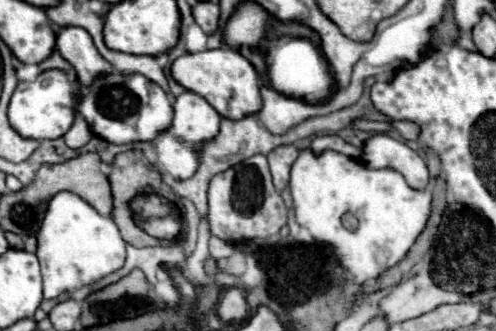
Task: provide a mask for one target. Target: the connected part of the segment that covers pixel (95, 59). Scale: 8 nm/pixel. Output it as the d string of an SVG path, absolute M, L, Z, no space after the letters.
M80 27L58 29L56 49L76 69L78 81L84 87L90 87L94 83L94 79L112 73L110 63L106 63L106 59L102 59L102 55L98 55L98 49L94 47L90 33Z

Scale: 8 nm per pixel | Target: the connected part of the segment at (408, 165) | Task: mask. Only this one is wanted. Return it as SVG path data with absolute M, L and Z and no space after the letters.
M372 135L362 143L362 153L358 157L370 169L394 169L408 179L412 189L426 189L428 167L424 159L412 151L406 143L390 135Z

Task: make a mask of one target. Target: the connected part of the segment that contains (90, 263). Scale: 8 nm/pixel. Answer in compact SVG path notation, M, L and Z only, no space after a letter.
M60 191L48 203L42 227L38 231L38 261L44 279L44 299L54 299L64 291L76 291L84 285L120 269L126 259L126 241L112 217L100 215L90 203L70 191Z

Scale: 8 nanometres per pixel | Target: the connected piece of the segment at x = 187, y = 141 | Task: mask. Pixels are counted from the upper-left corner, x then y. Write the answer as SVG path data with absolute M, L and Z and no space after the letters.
M184 91L180 97L176 97L174 121L170 129L152 141L156 149L156 167L162 173L162 177L164 179L188 179L190 175L194 175L198 167L196 151L202 147L202 143L206 143L206 139L214 139L214 135L218 133L220 121L222 117L204 97L192 91Z

